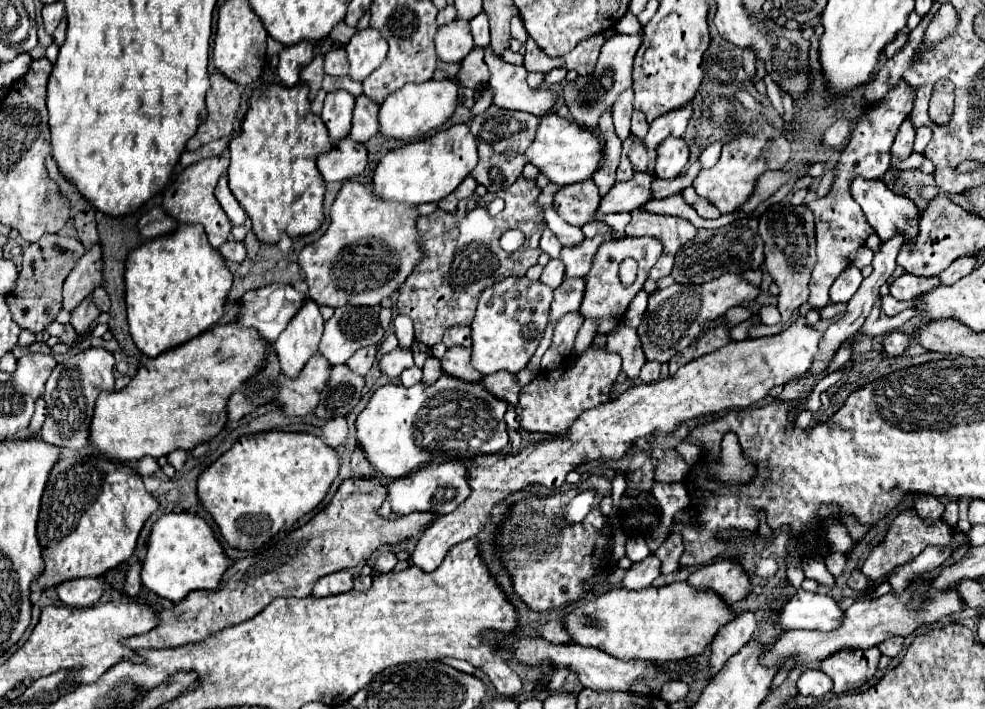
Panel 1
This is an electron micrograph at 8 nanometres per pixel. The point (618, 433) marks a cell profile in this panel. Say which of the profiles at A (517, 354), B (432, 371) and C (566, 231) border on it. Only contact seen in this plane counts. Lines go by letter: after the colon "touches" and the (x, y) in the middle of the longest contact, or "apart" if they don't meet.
A: apart
B: apart
C: apart

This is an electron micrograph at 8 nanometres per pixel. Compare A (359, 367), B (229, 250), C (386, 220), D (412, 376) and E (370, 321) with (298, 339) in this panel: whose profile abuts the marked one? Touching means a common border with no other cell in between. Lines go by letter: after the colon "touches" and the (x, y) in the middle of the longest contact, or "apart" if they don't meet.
A: apart
B: apart
C: touches (313, 300)
D: apart
E: touches (320, 338)

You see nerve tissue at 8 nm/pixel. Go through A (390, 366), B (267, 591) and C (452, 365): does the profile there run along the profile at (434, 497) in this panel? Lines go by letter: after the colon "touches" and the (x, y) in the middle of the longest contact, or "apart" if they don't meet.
A: apart
B: touches (403, 515)
C: apart

